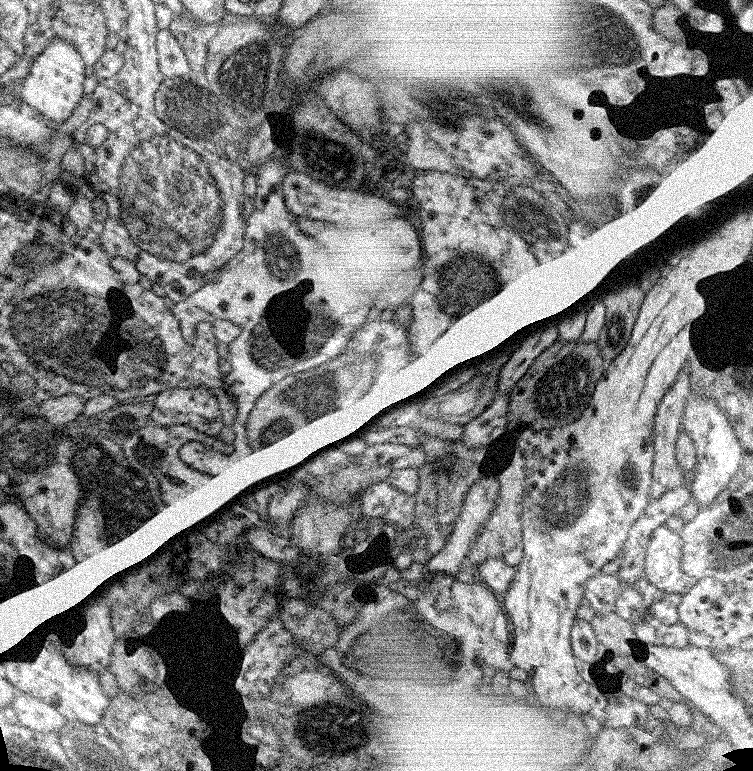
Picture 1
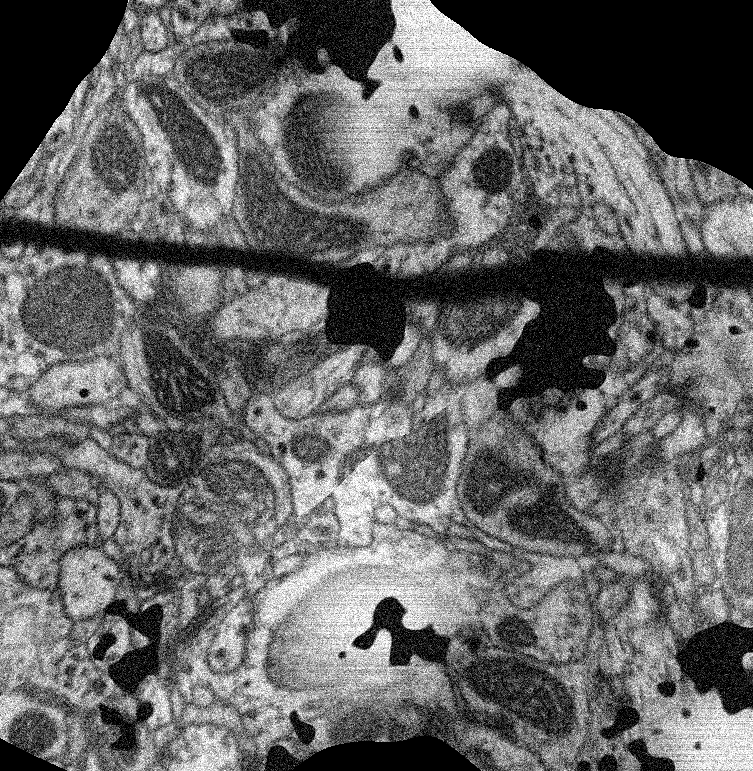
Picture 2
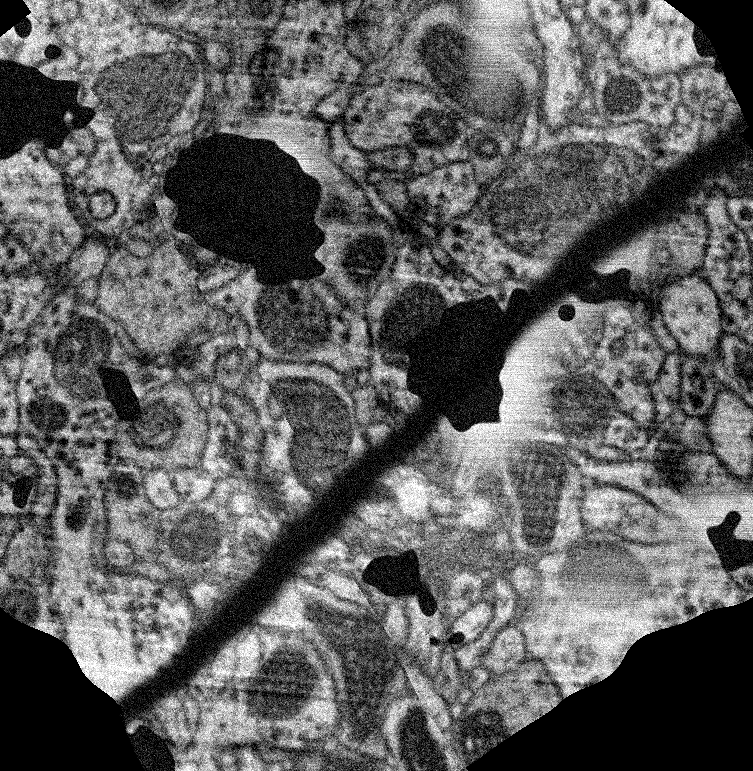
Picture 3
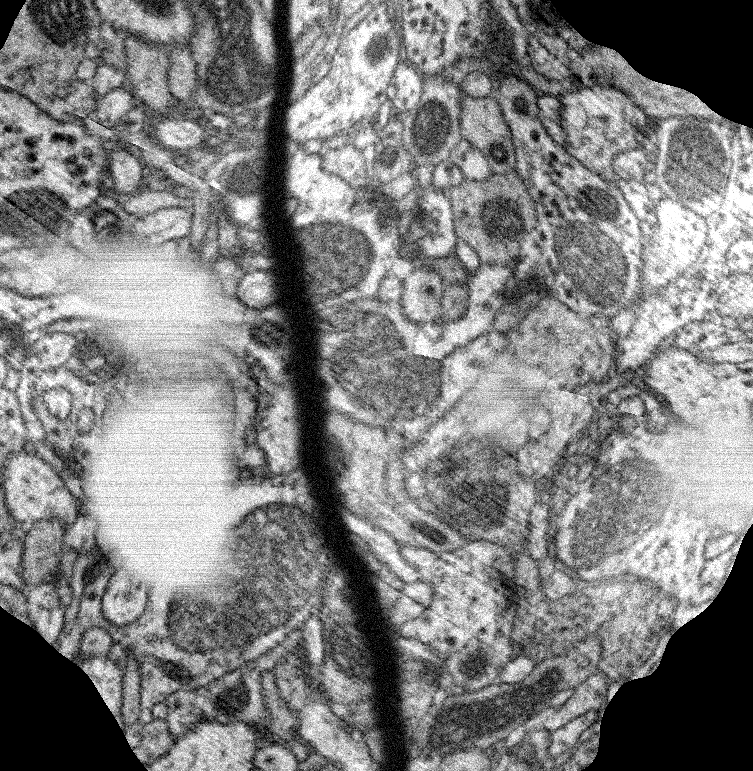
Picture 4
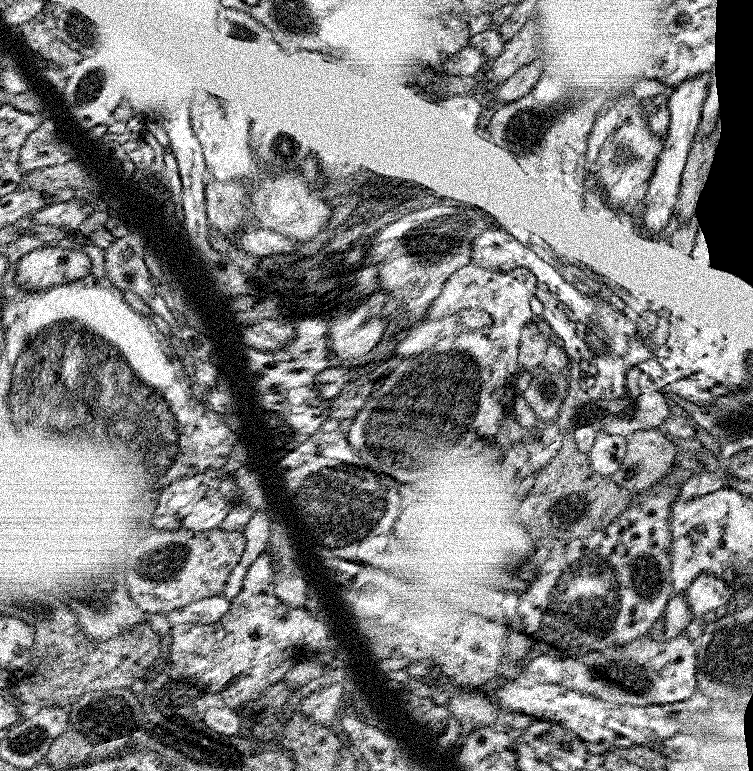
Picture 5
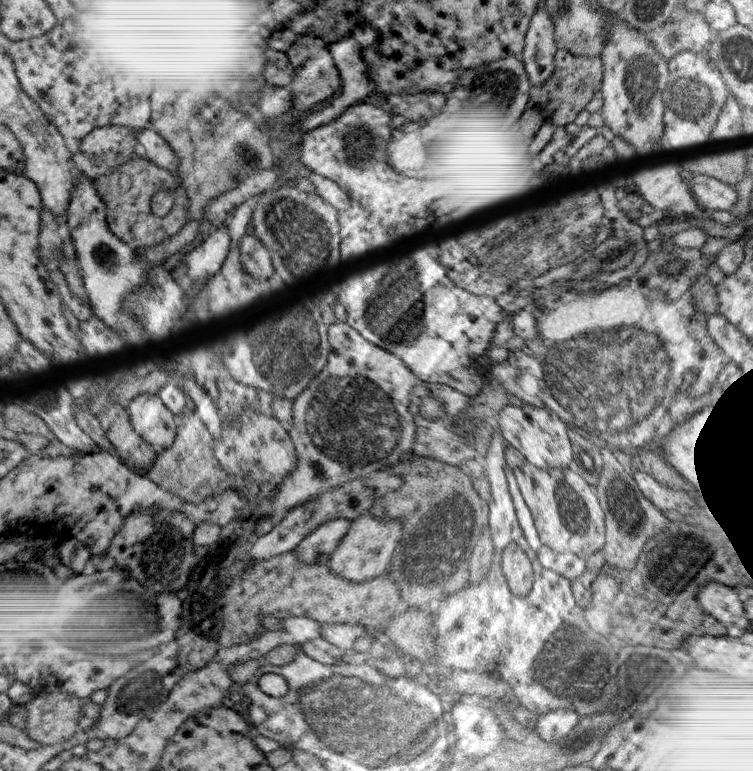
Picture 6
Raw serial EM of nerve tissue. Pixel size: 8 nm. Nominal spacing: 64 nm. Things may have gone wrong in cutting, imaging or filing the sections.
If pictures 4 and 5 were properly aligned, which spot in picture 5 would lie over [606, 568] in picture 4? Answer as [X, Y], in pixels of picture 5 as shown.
[359, 731]

